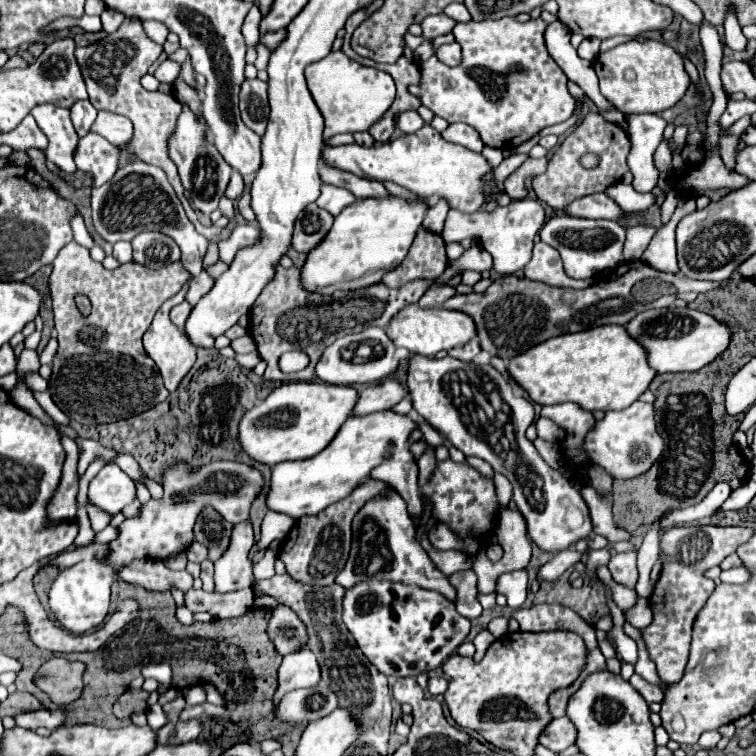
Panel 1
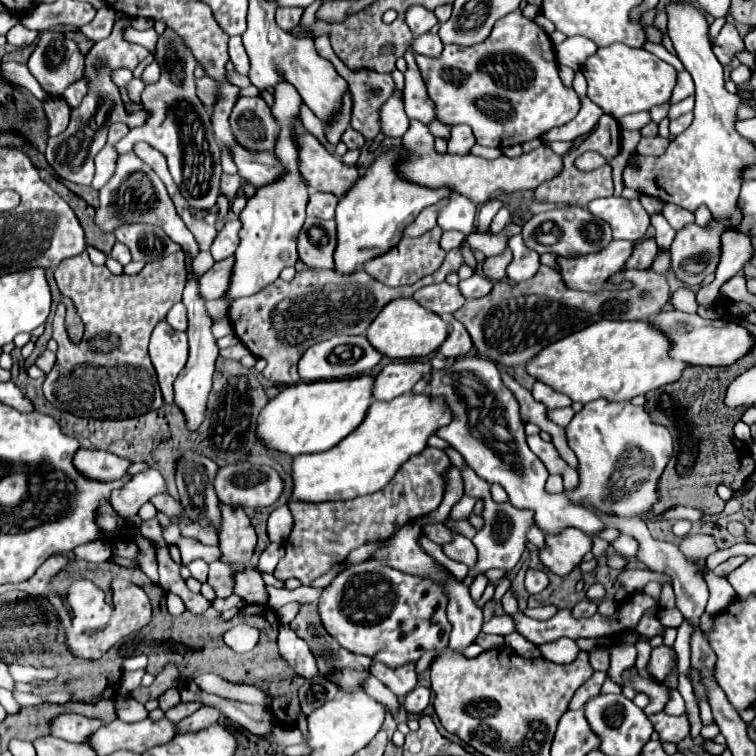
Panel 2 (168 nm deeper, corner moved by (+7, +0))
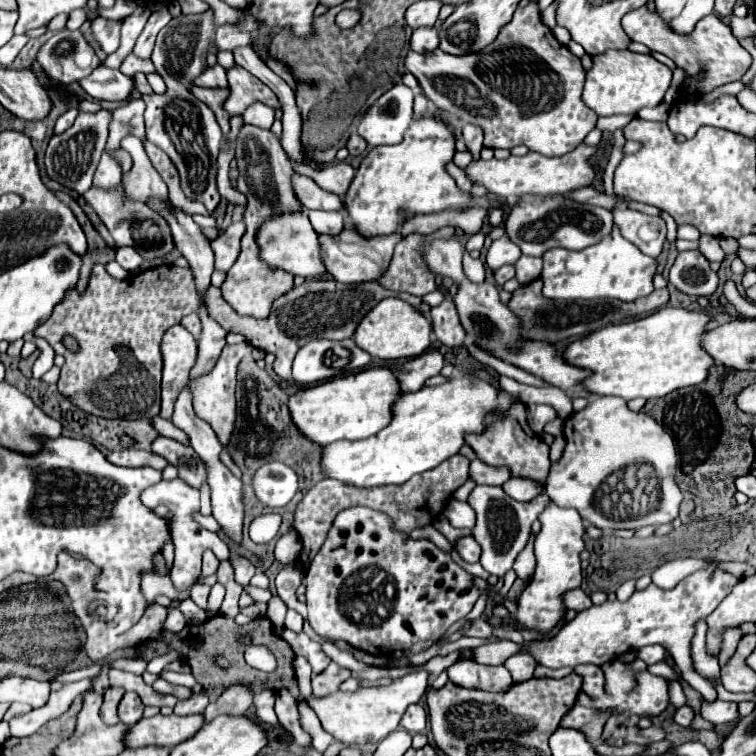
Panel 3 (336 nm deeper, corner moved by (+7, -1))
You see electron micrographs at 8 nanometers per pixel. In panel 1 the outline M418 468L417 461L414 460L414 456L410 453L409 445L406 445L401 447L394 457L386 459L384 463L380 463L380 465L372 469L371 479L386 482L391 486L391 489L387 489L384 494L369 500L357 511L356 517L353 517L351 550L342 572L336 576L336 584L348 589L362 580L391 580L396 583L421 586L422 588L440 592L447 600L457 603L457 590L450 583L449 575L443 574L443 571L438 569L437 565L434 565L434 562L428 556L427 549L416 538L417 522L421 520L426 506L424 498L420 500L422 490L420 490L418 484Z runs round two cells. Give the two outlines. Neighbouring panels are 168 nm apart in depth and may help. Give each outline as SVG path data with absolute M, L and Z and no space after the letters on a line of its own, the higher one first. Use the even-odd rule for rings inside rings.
M409 445L401 447L394 457L386 459L372 469L371 479L381 480L400 493L406 501L407 509L413 521L418 522L425 511L425 500L420 500L418 475L419 466L410 453Z
M387 489L384 494L369 500L357 511L356 517L353 517L351 550L342 572L336 576L335 583L348 589L362 580L391 580L396 583L421 586L440 592L447 600L457 603L456 588L450 583L449 575L443 574L443 571L438 569L437 565L434 565L434 562L428 556L427 549L421 545L421 542L418 542L418 538L416 538L417 528L417 522L413 521L413 518L409 515L406 501L395 489Z

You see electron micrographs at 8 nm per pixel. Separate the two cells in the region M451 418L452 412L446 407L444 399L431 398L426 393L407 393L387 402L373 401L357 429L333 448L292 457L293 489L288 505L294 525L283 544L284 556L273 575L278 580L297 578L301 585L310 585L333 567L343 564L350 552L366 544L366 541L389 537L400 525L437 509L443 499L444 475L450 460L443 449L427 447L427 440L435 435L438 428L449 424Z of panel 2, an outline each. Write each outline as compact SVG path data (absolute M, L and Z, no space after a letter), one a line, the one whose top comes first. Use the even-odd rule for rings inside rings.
M407 393L391 401L373 401L365 414L361 424L357 425L354 432L345 436L333 448L314 454L304 454L292 457L291 478L293 489L288 503L320 503L328 501L352 500L382 490L397 473L400 464L427 447L427 440L438 428L446 426L451 421L452 412L446 407L442 397L431 398L423 393L415 395Z
M425 447L422 452L400 464L393 479L382 490L352 500L288 503L294 525L283 544L284 556L273 575L278 580L297 578L301 585L310 585L333 567L343 564L350 552L366 544L366 541L389 537L400 525L429 514L439 507L443 499L444 475L448 466L450 460L443 449Z

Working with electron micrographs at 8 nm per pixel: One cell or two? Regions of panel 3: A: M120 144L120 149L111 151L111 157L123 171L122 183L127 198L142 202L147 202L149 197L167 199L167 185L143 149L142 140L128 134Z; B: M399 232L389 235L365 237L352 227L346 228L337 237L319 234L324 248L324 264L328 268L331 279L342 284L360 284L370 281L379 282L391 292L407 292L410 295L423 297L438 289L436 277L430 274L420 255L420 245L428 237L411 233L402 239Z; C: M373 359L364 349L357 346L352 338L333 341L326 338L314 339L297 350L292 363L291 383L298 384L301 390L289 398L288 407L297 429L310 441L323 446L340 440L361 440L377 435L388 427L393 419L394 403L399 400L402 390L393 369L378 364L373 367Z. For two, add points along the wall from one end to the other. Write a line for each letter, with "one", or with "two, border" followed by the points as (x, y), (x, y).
A: two, border (121, 148), (132, 160), (132, 166), (123, 175)
B: two, border (402, 239), (394, 247), (390, 263), (378, 281)
C: two, border (371, 364), (352, 373), (301, 387)

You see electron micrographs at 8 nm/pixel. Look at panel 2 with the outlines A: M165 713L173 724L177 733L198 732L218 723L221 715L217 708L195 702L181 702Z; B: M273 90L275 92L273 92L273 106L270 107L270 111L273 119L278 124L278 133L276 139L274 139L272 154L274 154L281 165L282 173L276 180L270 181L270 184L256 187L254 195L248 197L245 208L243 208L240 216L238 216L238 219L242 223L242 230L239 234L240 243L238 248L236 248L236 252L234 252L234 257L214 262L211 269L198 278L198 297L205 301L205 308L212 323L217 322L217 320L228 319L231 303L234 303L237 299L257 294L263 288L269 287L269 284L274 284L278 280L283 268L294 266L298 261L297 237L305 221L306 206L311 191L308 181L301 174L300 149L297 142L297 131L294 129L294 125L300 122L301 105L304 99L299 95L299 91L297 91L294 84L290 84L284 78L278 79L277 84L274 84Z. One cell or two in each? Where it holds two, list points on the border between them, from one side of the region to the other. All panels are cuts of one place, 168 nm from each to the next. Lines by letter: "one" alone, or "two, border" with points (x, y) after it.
A: two, border (202, 705), (188, 715), (175, 723)
B: two, border (234, 257), (233, 263), (229, 268), (229, 281), (225, 291), (220, 296), (205, 301)

